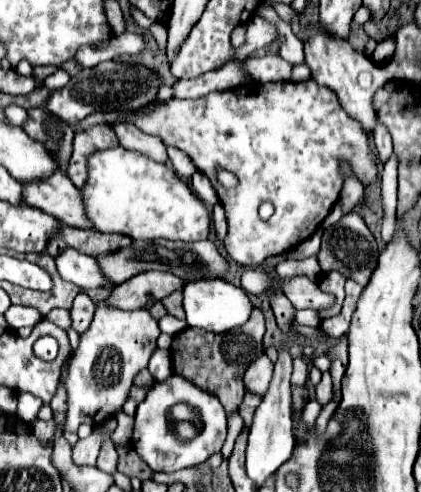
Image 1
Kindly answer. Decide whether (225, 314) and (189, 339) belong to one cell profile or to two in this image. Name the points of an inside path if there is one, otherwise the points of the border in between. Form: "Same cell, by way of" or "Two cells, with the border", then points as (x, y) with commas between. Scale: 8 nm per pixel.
Two cells, with the border (189, 326), (204, 329), (211, 333), (226, 333), (228, 330), (244, 325), (249, 320), (249, 317), (251, 316), (252, 310), (254, 308)

